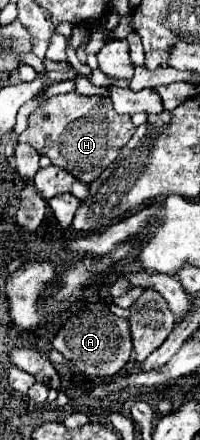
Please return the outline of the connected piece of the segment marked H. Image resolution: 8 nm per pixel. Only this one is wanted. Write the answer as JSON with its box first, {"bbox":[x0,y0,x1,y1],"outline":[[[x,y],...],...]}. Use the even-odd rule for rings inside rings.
{"bbox":[18,92,136,182],"outline":[[[76,92],[58,94],[48,98],[28,116],[28,128],[20,134],[18,142],[32,144],[38,154],[48,156],[54,166],[68,170],[82,182],[94,182],[102,170],[112,164],[136,132],[130,116],[116,114],[110,98],[104,96],[82,96]]]}

